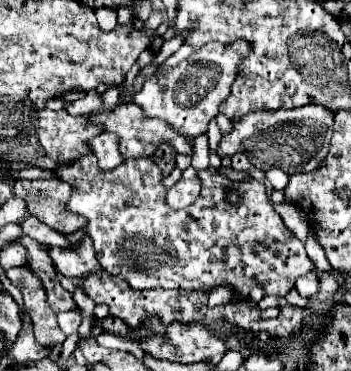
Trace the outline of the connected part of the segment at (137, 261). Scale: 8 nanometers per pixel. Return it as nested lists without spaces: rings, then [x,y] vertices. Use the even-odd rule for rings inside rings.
[[[88,154],[82,156],[80,162],[56,168],[56,174],[60,180],[68,182],[74,188],[68,210],[88,220],[86,234],[94,244],[100,266],[110,274],[124,276],[136,290],[166,288],[186,294],[192,290],[212,290],[216,286],[226,284],[236,288],[238,294],[242,294],[242,298],[248,298],[250,290],[260,284],[264,286],[266,294],[272,292],[276,296],[286,296],[294,288],[296,278],[316,270],[302,242],[292,234],[292,230],[284,226],[282,218],[268,204],[266,188],[262,182],[248,180],[238,184],[222,174],[206,170],[200,172],[202,192],[198,200],[188,208],[174,210],[166,204],[166,188],[162,184],[162,172],[152,158],[128,160],[114,170],[100,170],[96,156]],[[228,186],[236,186],[240,190],[242,208],[228,206],[226,202]]]

